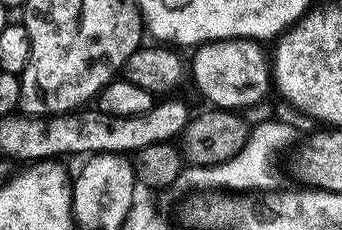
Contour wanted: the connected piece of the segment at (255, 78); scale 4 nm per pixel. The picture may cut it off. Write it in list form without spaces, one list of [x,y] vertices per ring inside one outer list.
[[[218,39],[200,44],[189,65],[192,84],[211,102],[208,104],[220,110],[241,111],[264,102],[273,85],[273,73],[270,60],[260,47],[250,39]]]

